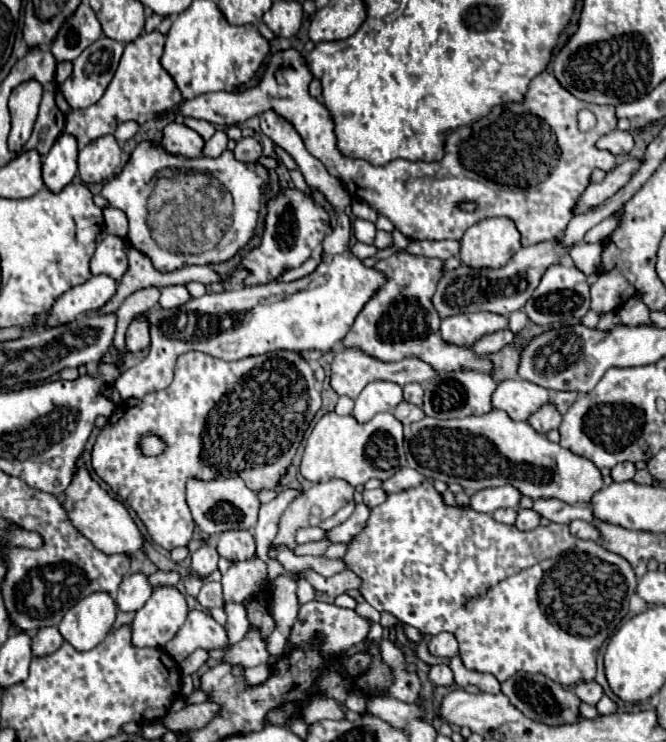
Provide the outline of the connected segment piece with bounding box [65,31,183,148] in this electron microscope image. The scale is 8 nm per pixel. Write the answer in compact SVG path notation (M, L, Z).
M159 31L143 33L135 41L127 43L121 63L119 63L115 77L109 83L105 95L95 105L91 105L87 109L71 111L67 115L65 131L77 139L79 148L85 147L103 135L113 133L117 123L137 121L139 125L143 125L145 121L153 119L157 113L173 109L183 101L171 75L159 63L161 53L163 53L163 43L165 43L165 37Z

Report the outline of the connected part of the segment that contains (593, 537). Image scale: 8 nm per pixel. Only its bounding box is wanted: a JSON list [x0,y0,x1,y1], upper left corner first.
[571,521,601,541]

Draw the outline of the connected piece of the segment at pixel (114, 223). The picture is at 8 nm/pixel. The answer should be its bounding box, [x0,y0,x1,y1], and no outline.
[103,207,127,239]

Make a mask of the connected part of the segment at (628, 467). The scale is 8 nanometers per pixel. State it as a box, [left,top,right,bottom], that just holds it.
[611,463,635,481]

